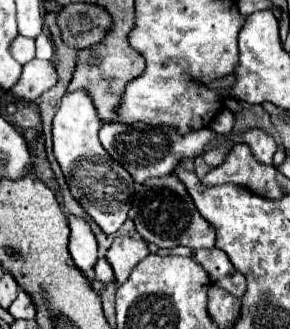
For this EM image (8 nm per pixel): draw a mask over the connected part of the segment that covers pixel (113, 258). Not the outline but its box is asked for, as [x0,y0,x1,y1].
[105,237,149,283]

